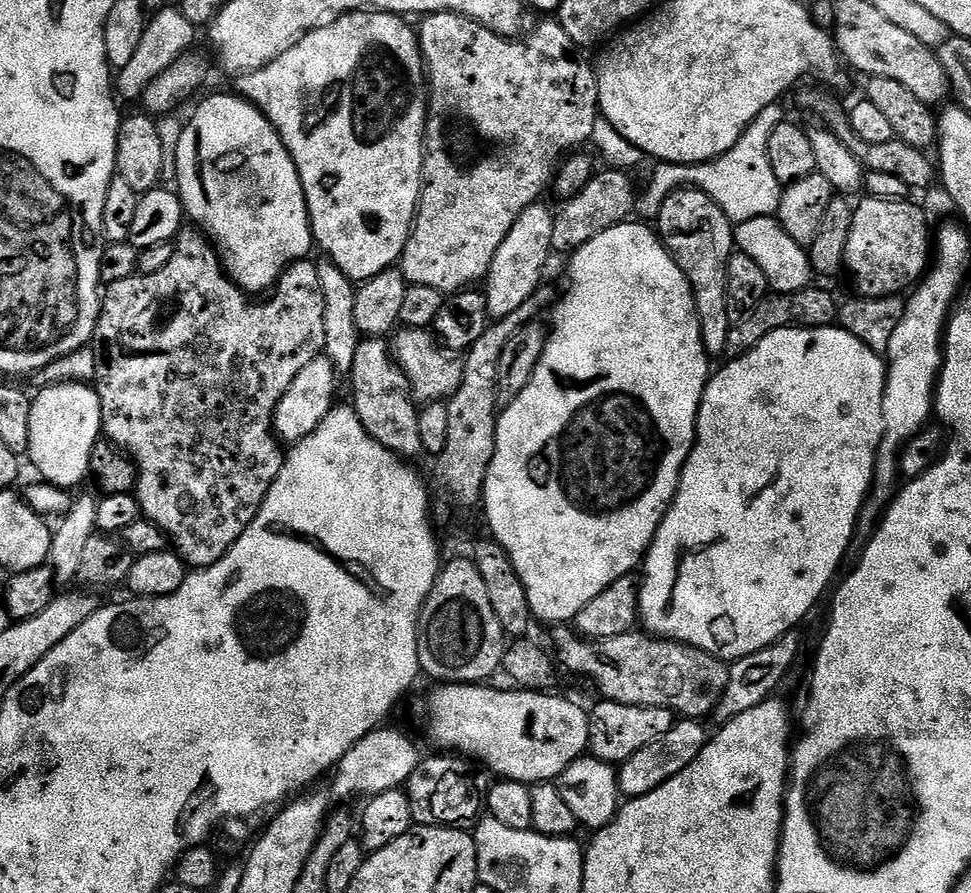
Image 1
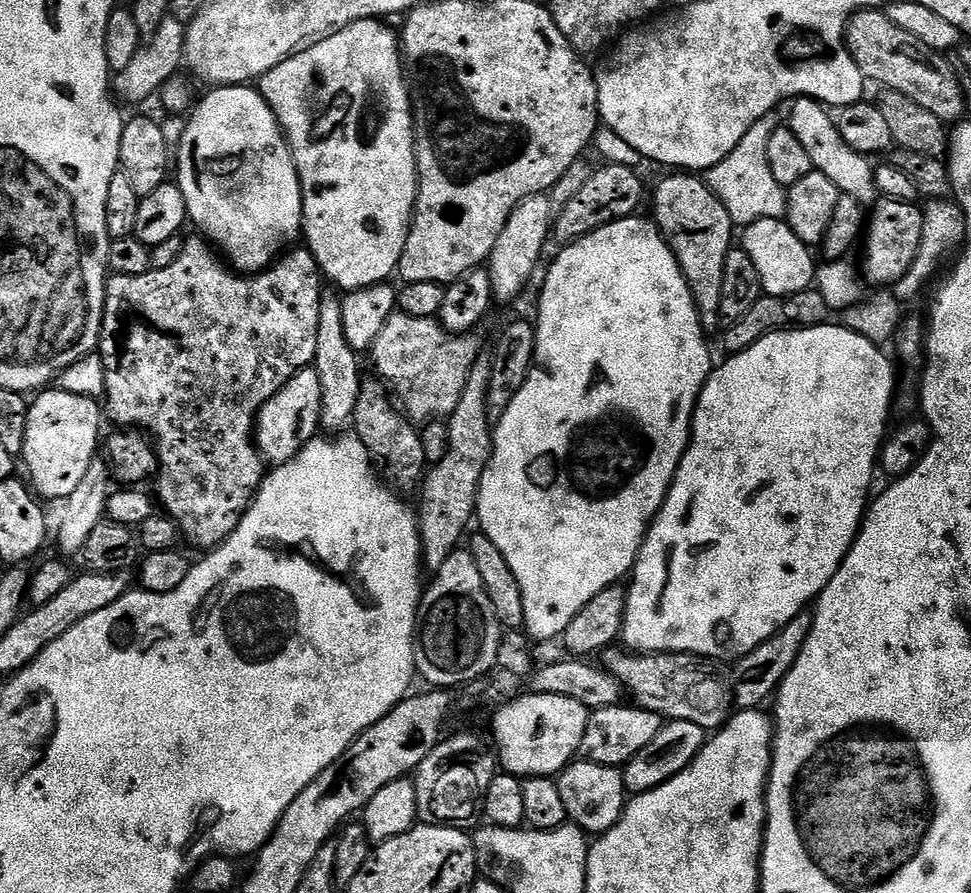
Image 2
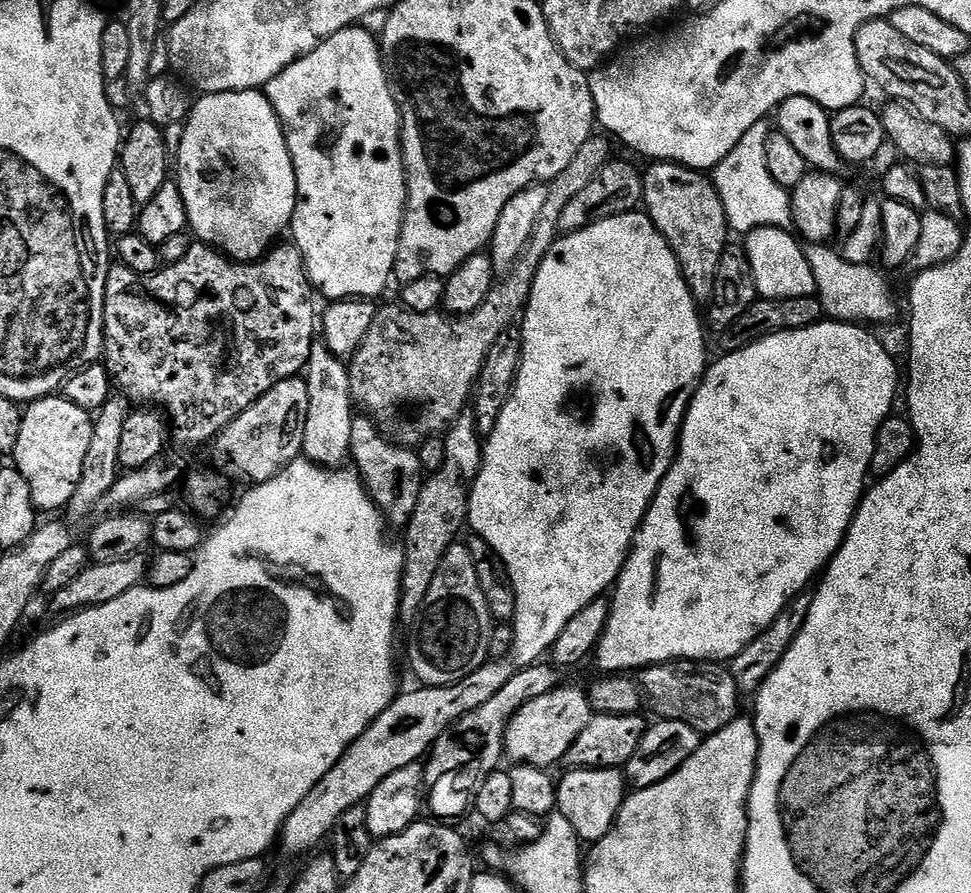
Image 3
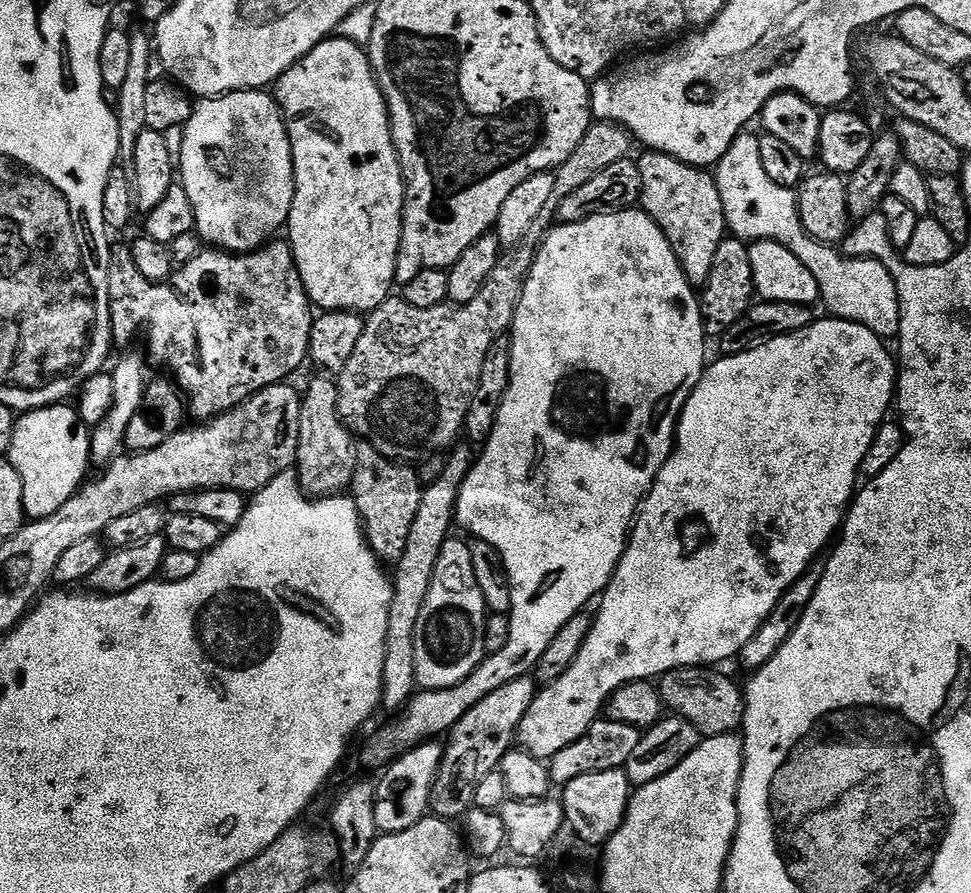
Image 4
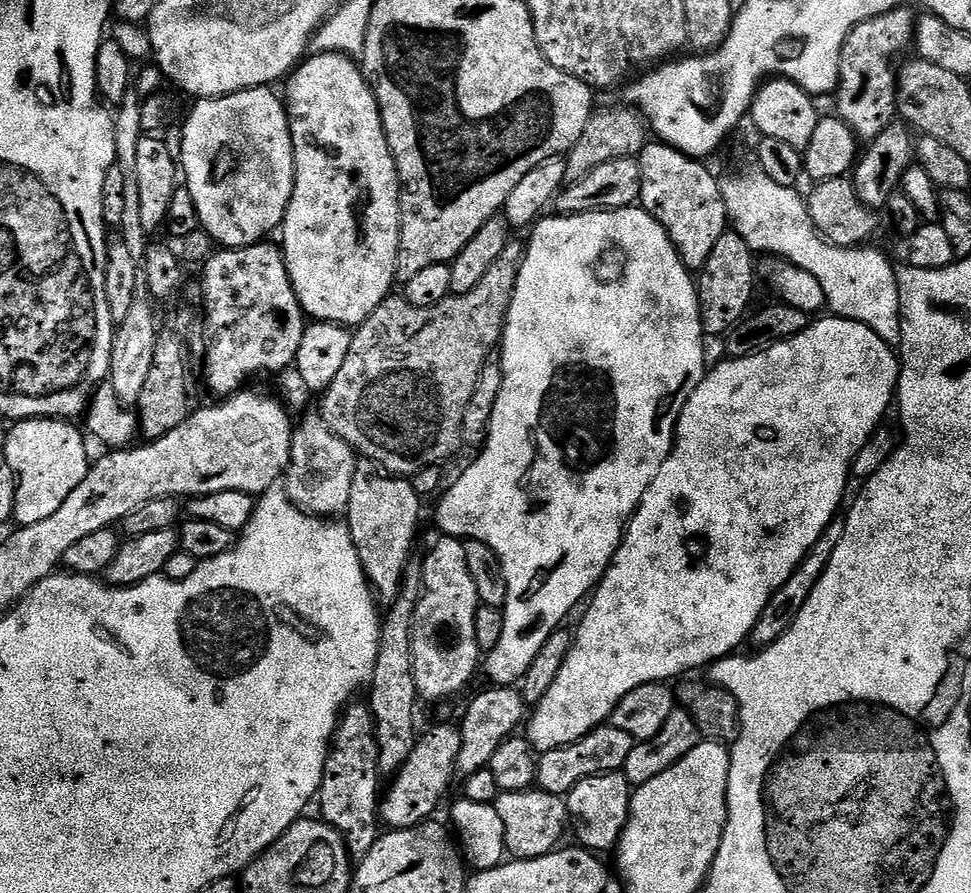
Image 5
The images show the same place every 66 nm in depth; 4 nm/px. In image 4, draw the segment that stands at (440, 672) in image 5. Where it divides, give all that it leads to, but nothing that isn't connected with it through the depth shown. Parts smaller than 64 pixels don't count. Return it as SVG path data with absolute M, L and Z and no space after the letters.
M449 538L442 546L442 554L438 554L430 594L426 594L422 614L418 614L414 634L416 682L421 689L452 688L484 661L484 631L489 615L482 590L478 590L478 578L474 578L468 540Z

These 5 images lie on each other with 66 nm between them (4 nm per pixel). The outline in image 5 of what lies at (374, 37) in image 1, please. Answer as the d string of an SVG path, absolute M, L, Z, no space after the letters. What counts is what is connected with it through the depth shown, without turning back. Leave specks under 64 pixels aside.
M316 52L309 55L287 77L287 84L288 129L292 135L292 145L294 146L296 181L294 182L294 190L282 225L282 233L284 232L282 251L286 262L286 270L290 274L290 282L294 286L298 302L304 308L305 317L316 322L325 320L331 324L359 326L370 318L370 314L374 314L374 310L378 310L378 306L383 300L388 299L393 291L392 284L397 283L396 259L400 249L400 173L396 170L396 163L384 133L376 94L372 91L372 85L364 77L361 65L353 57L345 56L342 52Z

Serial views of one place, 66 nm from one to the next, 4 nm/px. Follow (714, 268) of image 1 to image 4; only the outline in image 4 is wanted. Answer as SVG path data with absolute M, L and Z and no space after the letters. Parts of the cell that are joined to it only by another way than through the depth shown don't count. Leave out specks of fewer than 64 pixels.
M651 150L639 157L642 174L640 204L646 215L666 234L666 242L674 250L686 278L694 286L702 286L710 278L710 266L714 266L714 254L726 238L726 225L720 187L711 171L696 168L665 152Z

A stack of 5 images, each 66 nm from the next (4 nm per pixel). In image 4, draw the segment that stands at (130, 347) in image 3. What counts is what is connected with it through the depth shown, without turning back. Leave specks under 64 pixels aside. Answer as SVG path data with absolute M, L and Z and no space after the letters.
M276 238L267 246L247 254L233 254L223 250L202 250L194 259L185 264L179 265L172 273L170 282L154 284L151 280L142 278L138 266L134 266L131 247L127 243L116 244L112 249L110 258L110 270L108 271L108 293L110 294L110 318L112 319L112 339L117 345L128 344L140 331L148 335L147 355L151 363L168 364L168 368L173 372L174 383L180 389L185 401L187 411L191 419L196 422L207 422L215 420L223 412L230 411L243 404L245 400L251 398L255 392L260 392L263 388L269 388L272 384L279 384L289 379L291 372L296 372L303 366L304 360L309 359L308 347L310 346L310 334L312 333L312 321L314 319L314 305L309 300L302 278L298 274L296 259L292 253L292 246L287 239Z

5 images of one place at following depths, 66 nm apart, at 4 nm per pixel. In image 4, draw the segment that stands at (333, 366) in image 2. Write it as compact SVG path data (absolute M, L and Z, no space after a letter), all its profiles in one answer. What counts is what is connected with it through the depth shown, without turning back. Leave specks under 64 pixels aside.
M328 374L316 375L320 376L314 377L308 389L302 392L294 472L300 475L300 484L309 497L323 498L343 493L351 485L356 469L357 441L338 414L337 381Z

